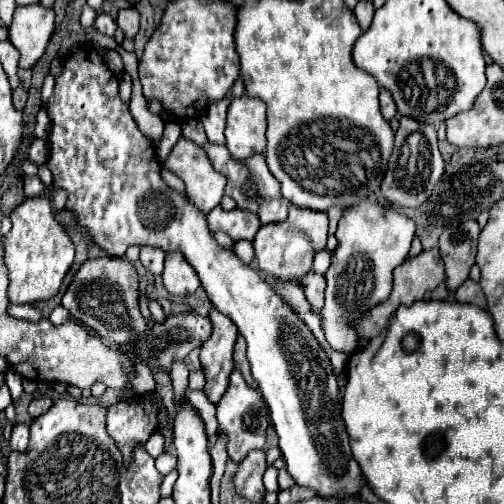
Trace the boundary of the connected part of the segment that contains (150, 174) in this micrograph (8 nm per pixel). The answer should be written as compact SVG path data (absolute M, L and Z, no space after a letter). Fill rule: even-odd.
M84 46L80 48L80 52L74 52L66 64L64 64L64 70L62 74L56 78L56 86L54 86L54 94L50 96L50 100L46 102L46 112L48 112L48 118L50 118L50 136L48 136L48 146L50 146L50 158L48 158L48 166L54 174L54 186L56 188L64 188L68 192L68 202L66 202L66 208L74 210L78 214L78 222L82 228L86 228L86 232L92 236L92 240L96 242L96 246L100 246L102 250L106 250L108 254L112 256L124 256L126 248L136 244L136 246L144 246L144 244L150 244L150 246L160 246L162 250L178 250L184 254L184 258L190 262L190 266L196 270L200 282L202 282L202 288L206 290L208 298L212 300L214 308L218 308L218 312L222 312L224 316L228 316L236 326L238 326L238 332L244 336L246 344L248 344L248 352L246 352L246 358L250 362L250 370L252 370L252 376L254 380L258 382L258 388L268 404L268 410L270 410L270 420L278 432L278 440L280 440L280 450L282 450L282 456L286 460L286 466L288 466L288 472L292 474L292 478L296 480L296 484L300 486L310 486L316 490L316 494L320 496L344 496L344 494L358 494L360 490L360 468L356 464L356 460L348 454L350 452L350 446L348 446L348 432L346 432L346 426L344 426L344 420L342 420L342 400L340 400L340 392L338 392L338 382L336 382L336 376L332 372L332 366L330 366L330 360L328 360L328 354L324 352L324 348L318 344L318 340L314 338L314 334L308 330L308 326L300 320L300 316L266 284L266 280L250 266L242 264L230 250L224 250L216 244L208 224L206 224L206 216L196 208L192 206L192 202L188 202L186 198L182 198L180 194L176 194L174 190L170 190L162 178L160 178L160 162L154 158L154 146L152 142L136 128L136 122L132 120L130 112L128 112L128 106L122 104L120 96L118 96L118 78L108 70L106 66L106 60L96 52L96 48L92 46Z

